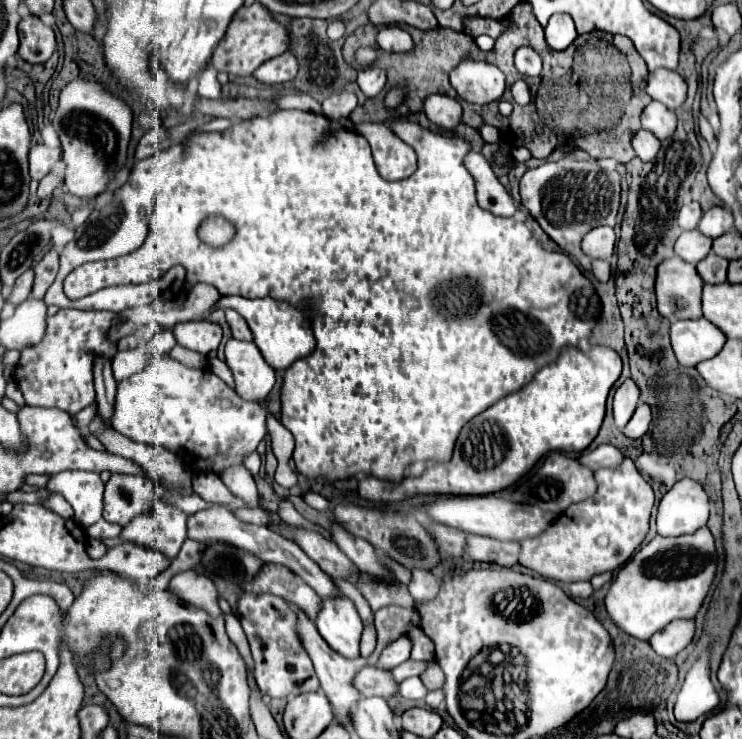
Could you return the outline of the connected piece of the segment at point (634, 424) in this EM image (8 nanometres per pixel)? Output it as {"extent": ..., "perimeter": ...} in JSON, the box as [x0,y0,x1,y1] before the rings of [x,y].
{"extent":[624,402,652,438],"perimeter":[[[640,402],[638,408],[636,408],[636,412],[634,412],[634,416],[626,424],[624,434],[628,438],[640,438],[640,436],[644,436],[648,432],[650,422],[652,422],[652,410],[650,410],[650,406],[646,402]]]}

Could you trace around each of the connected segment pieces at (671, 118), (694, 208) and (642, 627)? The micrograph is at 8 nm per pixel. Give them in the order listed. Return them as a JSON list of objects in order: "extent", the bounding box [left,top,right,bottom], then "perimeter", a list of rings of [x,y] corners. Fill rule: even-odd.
[{"extent":[642,102,676,140],"perimeter":[[[650,102],[642,112],[642,128],[654,132],[660,140],[666,140],[676,130],[676,114],[660,102]]]},{"extent":[678,202,702,230],"perimeter":[[[688,202],[678,212],[678,222],[682,230],[694,230],[700,218],[702,218],[702,208],[698,202]]]},{"extent":[606,528,718,640],"perimeter":[[[700,528],[694,534],[678,536],[678,538],[664,538],[656,536],[652,542],[644,544],[618,572],[618,576],[612,580],[612,586],[606,594],[606,610],[610,618],[616,622],[616,626],[624,632],[628,632],[634,638],[648,640],[654,632],[662,630],[666,624],[670,624],[676,618],[694,618],[710,590],[710,584],[718,570],[718,550],[714,536],[708,528]]]}]

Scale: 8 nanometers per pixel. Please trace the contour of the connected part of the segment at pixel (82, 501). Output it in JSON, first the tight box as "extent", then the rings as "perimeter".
{"extent":[48,470,102,528],"perimeter":[[[66,470],[52,476],[48,490],[62,492],[74,508],[74,520],[88,528],[102,518],[102,480],[94,472]]]}

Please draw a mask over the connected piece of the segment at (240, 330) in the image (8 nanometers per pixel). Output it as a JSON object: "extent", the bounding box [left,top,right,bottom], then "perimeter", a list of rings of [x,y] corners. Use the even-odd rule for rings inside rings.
{"extent":[226,308,254,342],"perimeter":[[[228,308],[228,310],[226,310],[226,320],[228,320],[230,328],[232,328],[234,338],[238,338],[238,340],[248,340],[248,342],[254,340],[252,332],[250,332],[250,328],[248,328],[248,324],[246,324],[246,320],[244,320],[236,310]]]}

